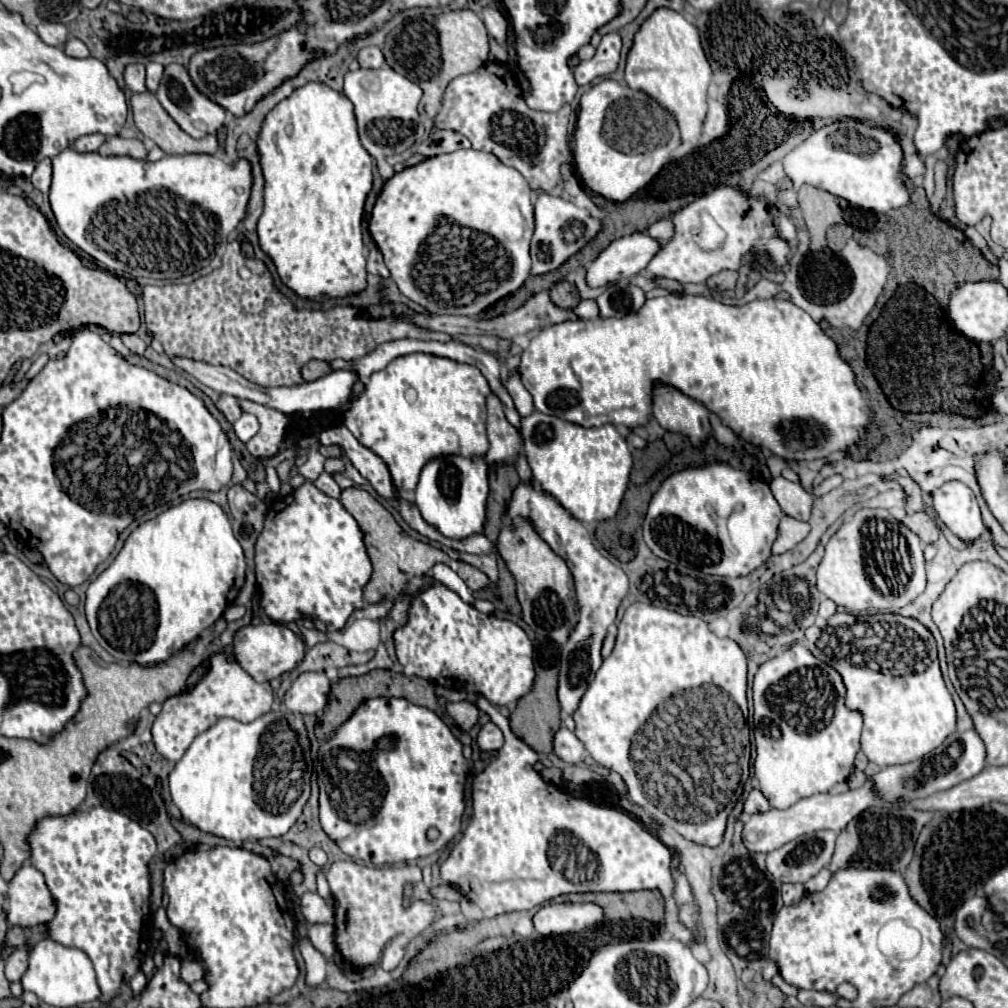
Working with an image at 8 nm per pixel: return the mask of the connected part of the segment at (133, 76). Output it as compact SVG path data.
M129 65L125 69L125 83L133 93L145 93L145 65Z

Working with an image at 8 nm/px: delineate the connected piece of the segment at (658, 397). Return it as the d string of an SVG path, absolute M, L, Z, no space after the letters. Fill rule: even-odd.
M665 383L653 387L653 417L663 429L687 435L693 445L711 435L707 407Z

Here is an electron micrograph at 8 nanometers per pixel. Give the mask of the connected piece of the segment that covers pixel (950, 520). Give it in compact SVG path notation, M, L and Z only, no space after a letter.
M949 481L933 493L933 509L959 539L973 541L987 531L973 491L959 481Z

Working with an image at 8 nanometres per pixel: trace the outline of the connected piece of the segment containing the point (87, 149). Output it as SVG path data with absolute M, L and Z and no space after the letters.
M95 133L95 135L85 135L85 137L77 139L73 149L77 153L95 153L103 143L105 143L105 135L97 135Z

